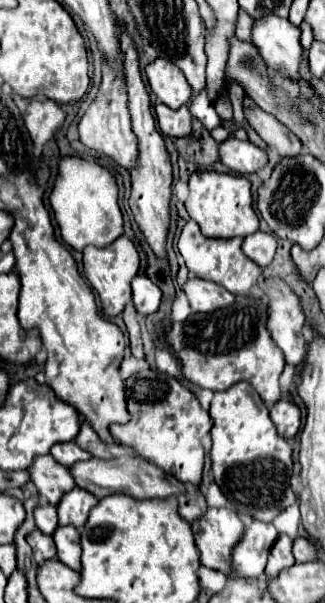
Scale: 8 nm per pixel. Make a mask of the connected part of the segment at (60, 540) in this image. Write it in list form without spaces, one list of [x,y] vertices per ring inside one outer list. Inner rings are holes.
[[[57,526],[55,534],[53,534],[53,540],[55,540],[55,546],[57,546],[57,558],[73,568],[73,570],[79,570],[81,568],[81,546],[79,546],[79,532],[77,528],[71,528],[71,526]]]

